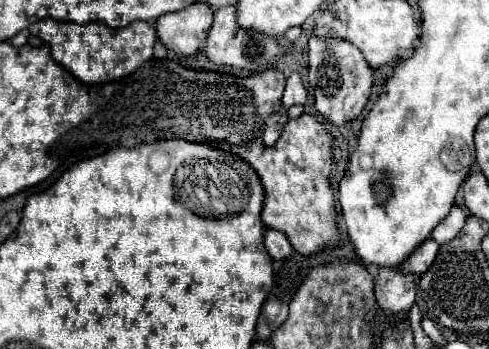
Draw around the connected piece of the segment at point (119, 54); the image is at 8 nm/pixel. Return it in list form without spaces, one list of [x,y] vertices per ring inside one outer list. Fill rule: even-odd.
[[[42,18],[30,26],[30,34],[42,38],[52,52],[52,58],[64,66],[72,76],[82,84],[100,84],[116,82],[124,74],[134,74],[144,62],[152,58],[152,48],[156,42],[156,30],[150,22],[132,22],[126,28],[112,30],[100,22],[74,24],[74,22],[56,22],[52,18]]]

